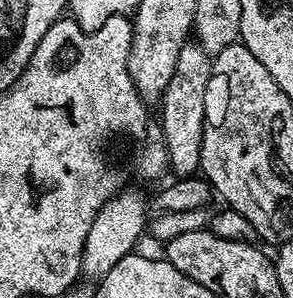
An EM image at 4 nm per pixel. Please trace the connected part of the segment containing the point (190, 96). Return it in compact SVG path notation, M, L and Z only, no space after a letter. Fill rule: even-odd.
M188 41L177 53L177 67L173 77L163 91L163 127L161 138L167 149L170 170L179 177L191 177L199 171L199 154L203 140L203 122L205 121L205 85L209 85L212 56L198 42Z

